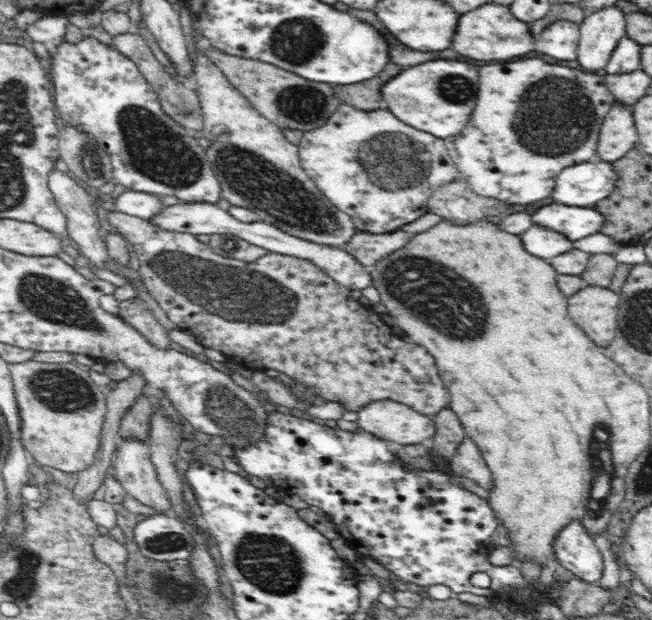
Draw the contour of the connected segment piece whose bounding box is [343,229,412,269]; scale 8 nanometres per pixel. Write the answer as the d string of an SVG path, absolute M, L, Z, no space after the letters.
M396 229L396 232L372 234L357 232L343 247L356 261L371 268L378 260L392 254L398 248L406 246L412 240L412 234Z

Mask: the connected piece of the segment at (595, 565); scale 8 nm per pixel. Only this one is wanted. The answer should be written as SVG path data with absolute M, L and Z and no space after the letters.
M578 520L570 522L553 544L558 562L586 582L596 583L603 575L603 558L595 540Z

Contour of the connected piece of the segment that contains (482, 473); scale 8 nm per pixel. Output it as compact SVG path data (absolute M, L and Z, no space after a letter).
M466 436L462 445L455 450L454 457L450 460L451 468L464 478L474 480L478 486L486 490L494 488L494 479L488 465L483 460L478 446Z

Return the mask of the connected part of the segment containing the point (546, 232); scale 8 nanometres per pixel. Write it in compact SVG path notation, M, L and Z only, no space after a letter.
M536 223L522 233L522 242L530 254L540 256L540 258L554 258L573 248L570 239L562 233L550 230L550 228L542 228Z

